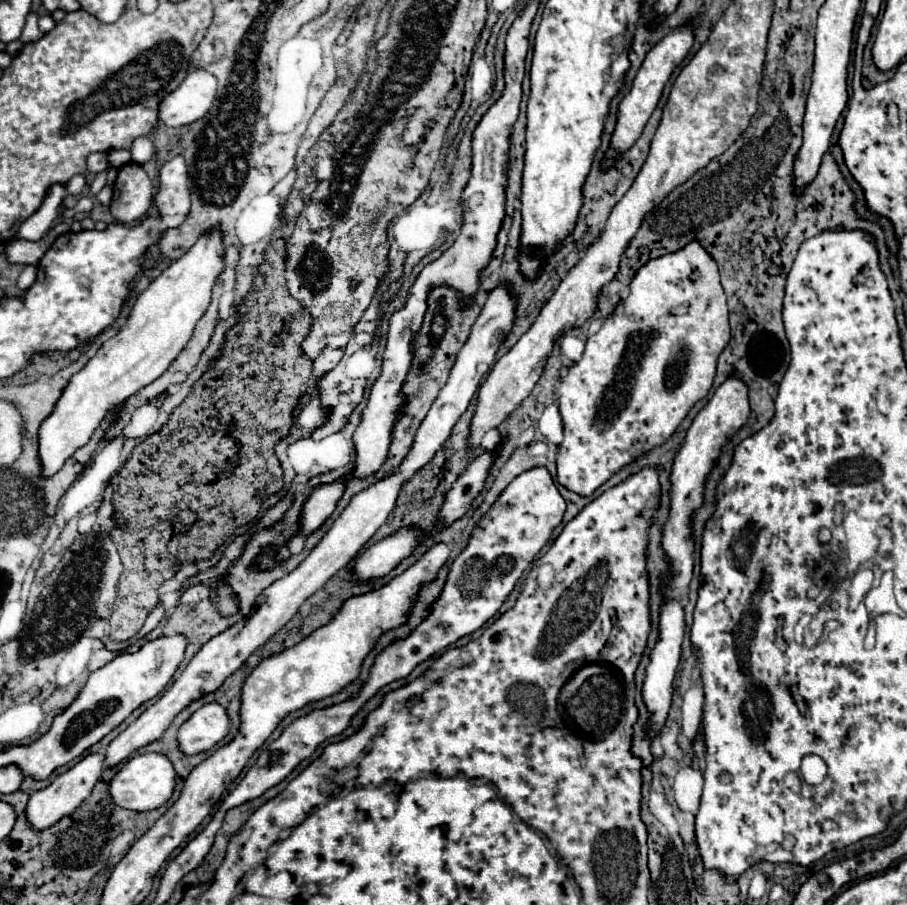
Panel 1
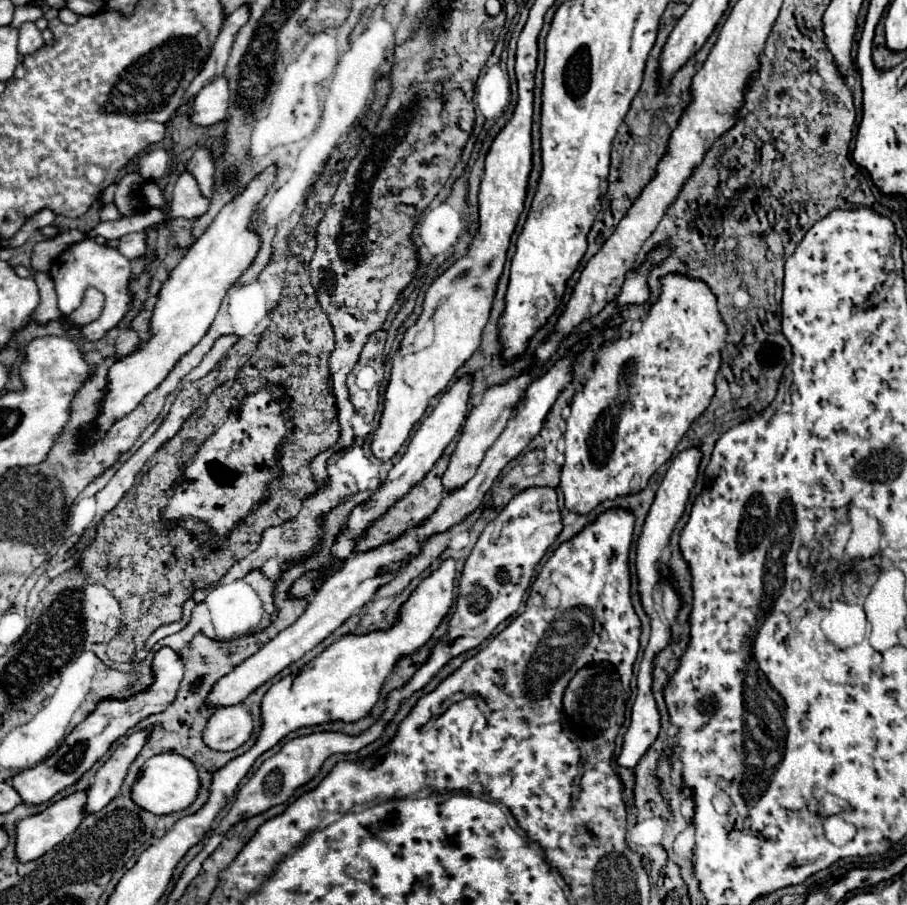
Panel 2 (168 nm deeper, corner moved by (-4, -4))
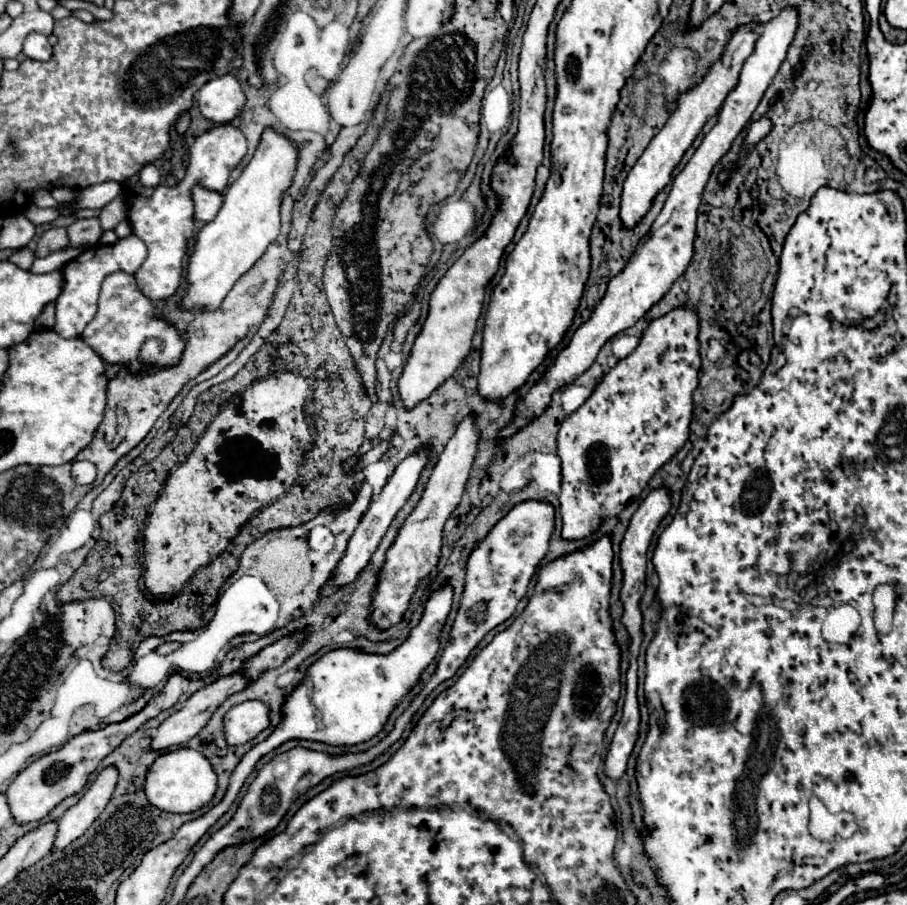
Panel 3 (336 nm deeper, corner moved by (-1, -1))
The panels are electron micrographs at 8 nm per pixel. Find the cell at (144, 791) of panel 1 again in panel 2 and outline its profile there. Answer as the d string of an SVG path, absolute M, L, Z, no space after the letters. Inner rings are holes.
M157 754L141 766L141 774L131 786L131 798L135 798L135 804L143 806L143 810L151 814L171 814L187 808L195 800L197 790L199 776L191 760L179 754Z

